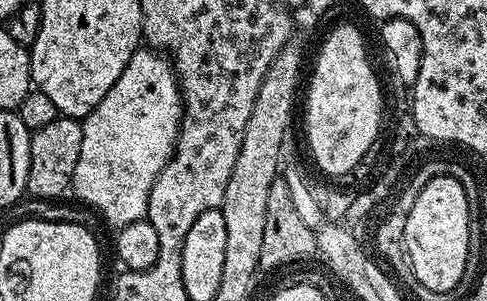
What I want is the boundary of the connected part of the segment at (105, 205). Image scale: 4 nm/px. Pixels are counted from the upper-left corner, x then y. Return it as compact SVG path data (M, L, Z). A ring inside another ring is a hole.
M139 47L132 59L128 59L124 75L112 83L112 91L108 91L108 95L104 95L104 99L100 99L98 106L82 121L80 159L76 159L72 193L84 204L94 205L95 211L102 213L103 219L113 227L143 220L152 183L156 183L160 171L174 156L174 145L181 127L182 90L178 88L169 56L149 47Z

